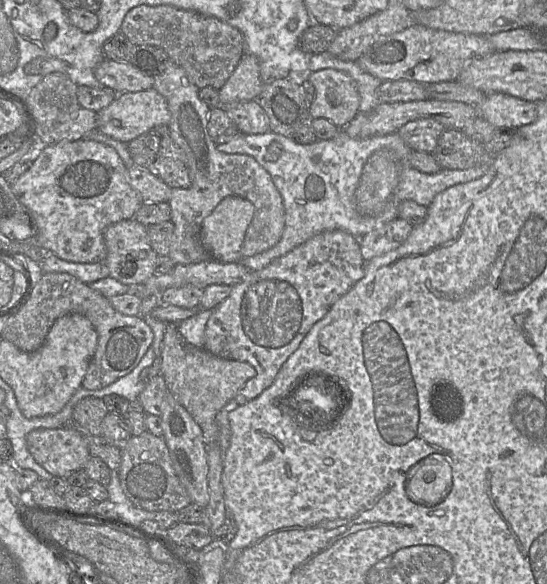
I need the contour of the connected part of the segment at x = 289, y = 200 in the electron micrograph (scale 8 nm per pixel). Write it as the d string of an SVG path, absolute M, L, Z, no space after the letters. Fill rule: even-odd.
M344 131L330 140L316 140L309 145L300 145L281 134L238 133L231 141L216 145L225 154L243 154L253 157L271 176L282 197L285 209L285 228L278 243L271 249L240 260L251 271L258 271L273 260L284 256L313 236L333 230L346 231L358 239L368 232L394 220L398 216L398 206L404 200L412 200L419 205L428 206L440 192L460 183L482 177L492 165L492 159L485 165L463 170L440 169L437 173L427 174L410 165L410 149L397 132L385 136L375 136L363 140L350 138Z

